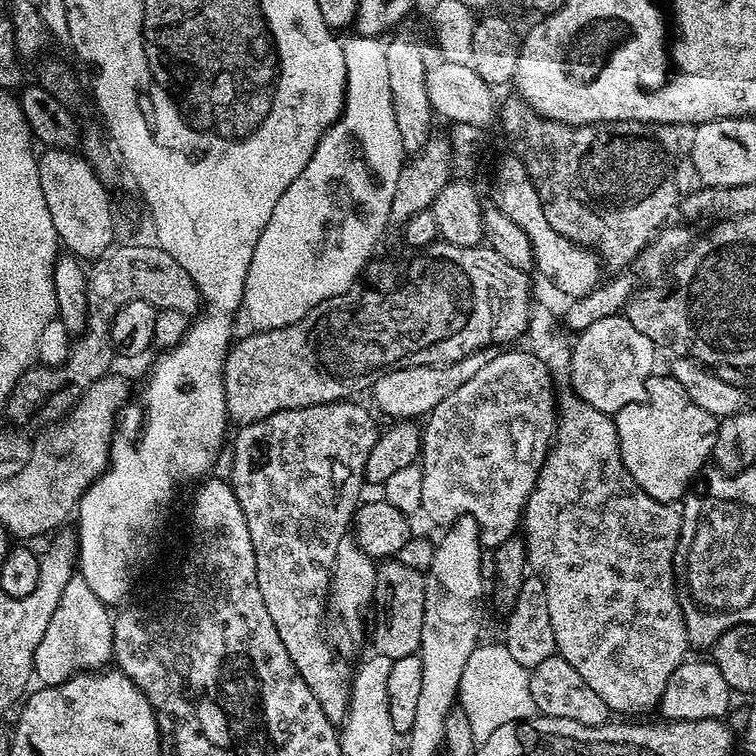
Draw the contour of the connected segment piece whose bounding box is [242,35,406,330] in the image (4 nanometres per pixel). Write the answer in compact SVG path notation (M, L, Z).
M353 35L352 40L343 41L344 57L346 58L346 90L344 91L344 111L325 132L324 137L318 142L310 162L306 162L306 170L286 186L286 194L278 198L278 206L274 206L274 214L270 214L270 222L266 222L266 230L262 230L262 238L258 238L258 246L254 246L254 258L250 262L250 270L246 274L244 287L243 311L248 311L248 320L251 327L256 330L274 330L282 326L290 326L302 319L314 306L318 306L326 298L334 298L342 294L360 277L369 260L373 259L376 243L380 240L384 228L389 227L388 215L390 202L394 202L394 189L398 183L398 174L402 170L406 153L402 146L402 137L398 134L398 122L394 120L394 102L390 90L390 74L386 74L386 50L384 44L374 36Z

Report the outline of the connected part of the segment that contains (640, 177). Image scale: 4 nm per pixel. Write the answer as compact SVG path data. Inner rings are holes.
M518 94L508 96L498 108L498 124L504 131L506 139L512 143L510 148L511 155L517 156L525 164L529 178L532 179L534 188L541 198L542 209L546 214L546 219L558 234L565 236L580 245L581 248L588 248L600 257L603 267L611 270L623 270L648 247L656 238L656 233L669 223L668 215L675 213L678 208L678 193L675 188L675 166L682 157L680 151L680 132L681 129L675 124L647 124L637 120L619 120L618 122L602 122L601 124L563 124L557 120L547 120L545 116L540 116L530 107Z

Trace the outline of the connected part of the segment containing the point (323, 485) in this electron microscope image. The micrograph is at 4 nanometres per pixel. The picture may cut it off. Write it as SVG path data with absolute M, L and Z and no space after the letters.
M337 402L335 404L315 404L314 406L306 406L305 408L291 408L290 410L282 410L278 414L270 414L266 418L262 418L258 422L253 424L243 425L239 429L240 432L236 436L236 441L231 441L230 449L232 452L232 471L230 475L230 483L234 494L238 498L238 506L242 506L242 514L246 514L246 526L250 526L250 542L254 542L254 558L256 559L256 565L258 566L258 590L262 590L262 602L266 602L266 610L270 614L270 622L274 622L274 630L278 630L278 638L282 638L282 646L286 646L286 654L290 654L290 662L294 662L296 667L296 673L304 679L306 686L310 686L310 690L314 690L314 698L318 698L318 706L322 706L322 714L326 714L326 718L335 726L343 725L345 718L348 717L348 707L350 706L350 696L352 694L352 677L354 675L353 669L348 668L348 664L344 660L339 660L336 657L334 649L328 645L328 636L324 633L324 612L326 616L326 601L328 599L328 583L332 580L332 562L330 559L330 550L335 550L338 546L338 542L346 535L346 528L343 528L344 524L344 508L349 510L357 507L360 496L360 484L364 480L364 471L366 470L366 458L370 458L370 450L374 450L374 442L379 438L381 429L376 428L374 421L368 417L368 412L360 404L352 404L356 402Z

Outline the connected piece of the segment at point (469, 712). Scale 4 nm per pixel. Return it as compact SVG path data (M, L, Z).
M484 642L477 645L471 652L469 661L466 662L466 667L462 672L457 701L469 719L470 728L478 742L490 737L499 727L506 726L507 722L531 719L537 713L530 693L529 669L515 661L510 655L509 648L502 642L496 642L496 644Z

